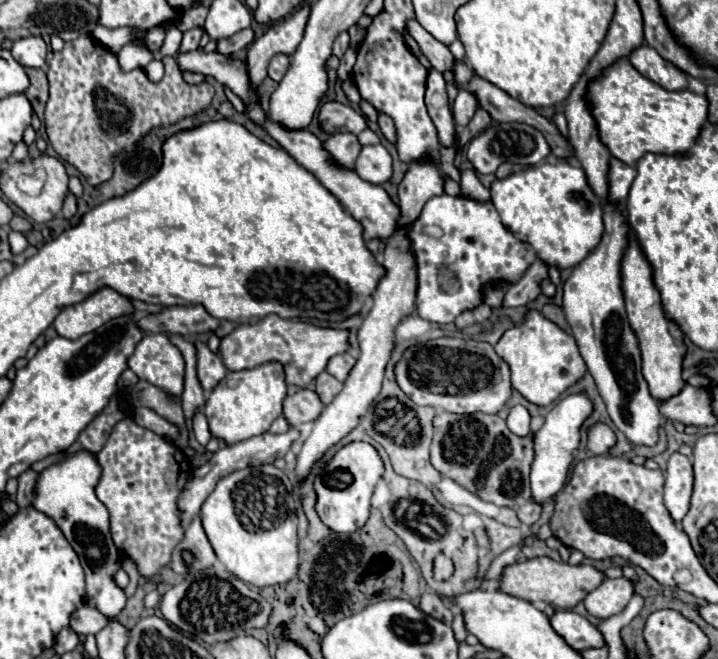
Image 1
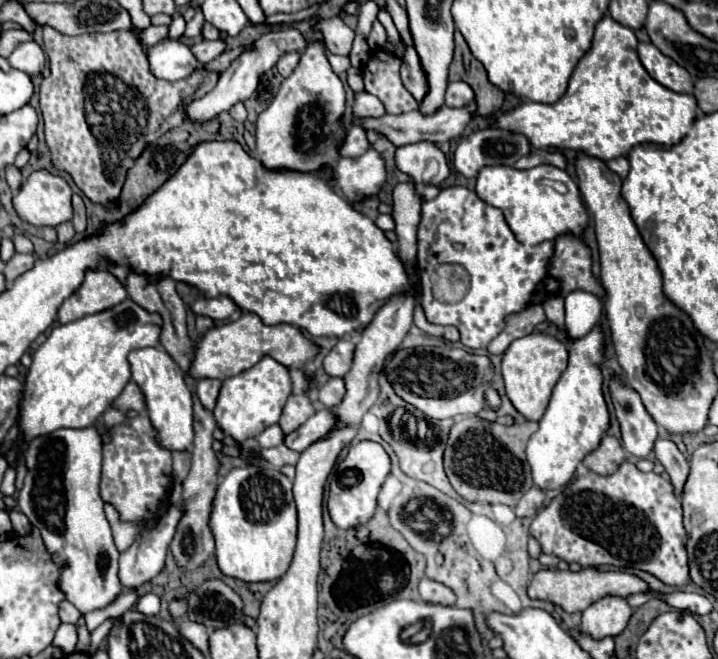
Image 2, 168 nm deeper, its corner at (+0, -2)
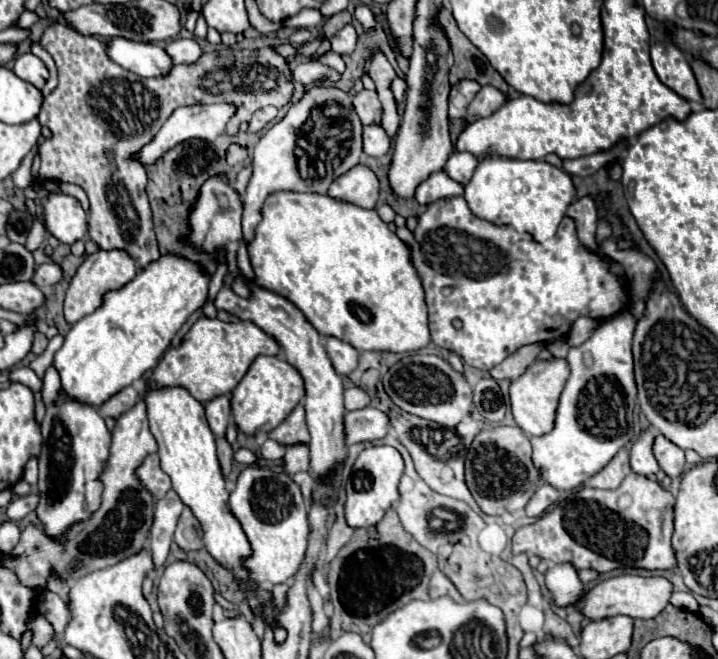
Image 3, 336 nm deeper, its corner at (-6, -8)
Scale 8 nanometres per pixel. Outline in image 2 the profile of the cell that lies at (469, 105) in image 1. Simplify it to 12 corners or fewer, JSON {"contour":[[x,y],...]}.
{"contour":[[450,82],[446,106],[468,106],[474,92],[466,82]]}

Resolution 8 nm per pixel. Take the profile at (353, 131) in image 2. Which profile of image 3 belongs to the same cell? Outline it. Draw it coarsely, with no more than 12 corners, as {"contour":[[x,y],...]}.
{"contour":[[364,126],[364,154],[384,156],[392,138],[382,126]]}

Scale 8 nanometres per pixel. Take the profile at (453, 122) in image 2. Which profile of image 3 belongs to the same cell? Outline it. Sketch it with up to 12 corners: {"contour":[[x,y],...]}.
{"contour":[[482,86],[468,106],[466,120],[490,116],[506,100],[506,92]]}

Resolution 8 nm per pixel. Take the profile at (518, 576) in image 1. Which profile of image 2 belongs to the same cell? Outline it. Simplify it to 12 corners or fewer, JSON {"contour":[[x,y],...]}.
{"contour":[[542,568],[528,596],[582,612],[612,594],[644,592],[626,572]]}

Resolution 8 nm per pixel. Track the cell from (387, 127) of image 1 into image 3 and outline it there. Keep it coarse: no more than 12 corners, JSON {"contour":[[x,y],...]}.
{"contour":[[362,90],[354,108],[364,126],[380,124],[382,104],[376,92]]}

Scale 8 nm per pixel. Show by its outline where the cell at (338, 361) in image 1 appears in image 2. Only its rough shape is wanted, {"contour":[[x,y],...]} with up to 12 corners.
{"contour":[[340,340],[326,356],[324,370],[344,378],[352,366],[354,344]]}

